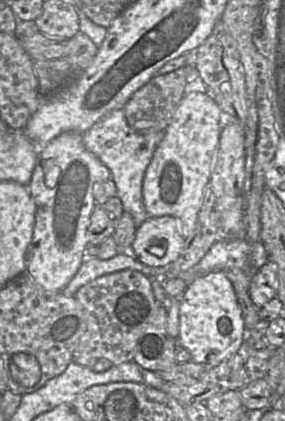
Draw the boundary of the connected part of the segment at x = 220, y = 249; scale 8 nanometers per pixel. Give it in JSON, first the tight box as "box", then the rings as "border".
{"box":[180,238,269,330],"border":[[[245,238],[239,239],[221,239],[216,241],[206,255],[198,264],[190,270],[183,273],[180,277],[187,283],[191,284],[194,280],[210,272],[222,271],[233,284],[238,302],[243,312],[243,318],[247,330],[259,328],[258,307],[252,302],[249,294],[251,282],[251,271],[259,269],[269,261],[269,255],[261,241],[249,243]]]}

